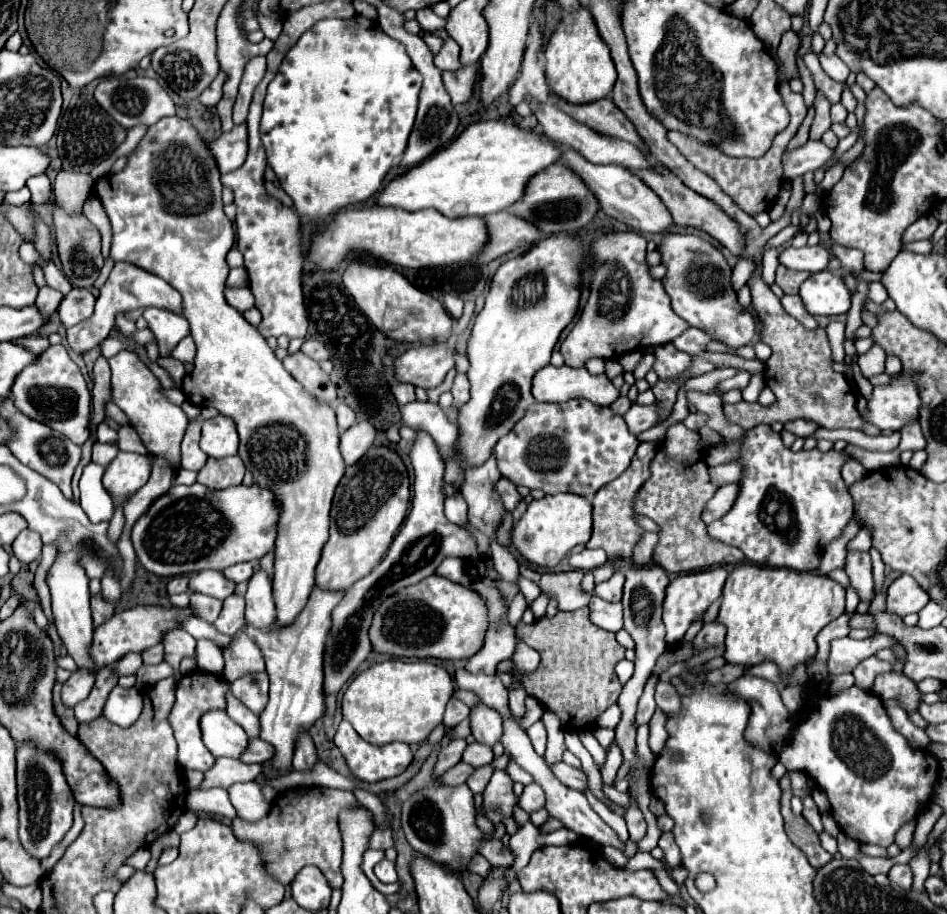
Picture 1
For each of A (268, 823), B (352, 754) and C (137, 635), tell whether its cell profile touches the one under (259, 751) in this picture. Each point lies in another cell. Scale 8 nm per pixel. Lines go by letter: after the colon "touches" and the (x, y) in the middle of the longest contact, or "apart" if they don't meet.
A: apart
B: apart
C: apart

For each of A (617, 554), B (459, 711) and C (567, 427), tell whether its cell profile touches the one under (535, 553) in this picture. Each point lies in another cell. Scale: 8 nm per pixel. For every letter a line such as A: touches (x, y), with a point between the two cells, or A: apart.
A: touches (592, 522)
B: apart
C: touches (570, 493)

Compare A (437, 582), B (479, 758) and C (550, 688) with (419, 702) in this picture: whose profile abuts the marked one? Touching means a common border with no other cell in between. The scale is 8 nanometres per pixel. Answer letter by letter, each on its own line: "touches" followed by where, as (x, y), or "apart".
A: touches (403, 658)
B: apart
C: apart

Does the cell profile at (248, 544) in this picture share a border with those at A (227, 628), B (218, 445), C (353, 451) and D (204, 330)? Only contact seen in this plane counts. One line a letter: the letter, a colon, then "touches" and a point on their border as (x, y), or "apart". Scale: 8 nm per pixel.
A: apart
B: apart
C: apart
D: touches (280, 513)

